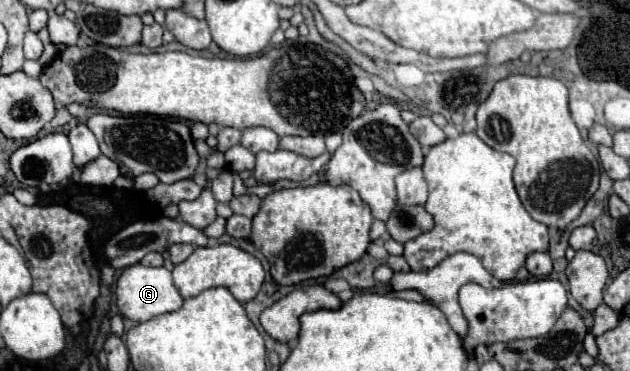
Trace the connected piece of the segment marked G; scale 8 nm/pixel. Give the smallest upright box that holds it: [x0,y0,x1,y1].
[116,263,184,323]

